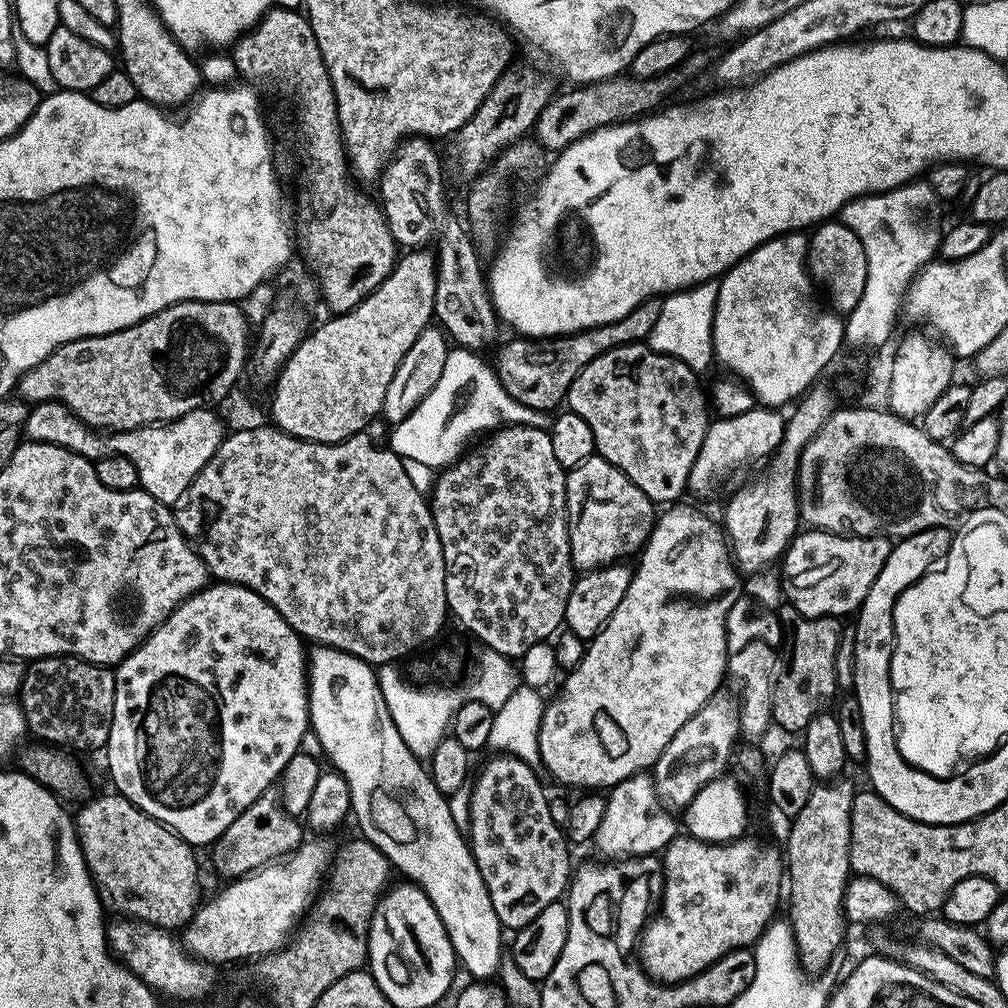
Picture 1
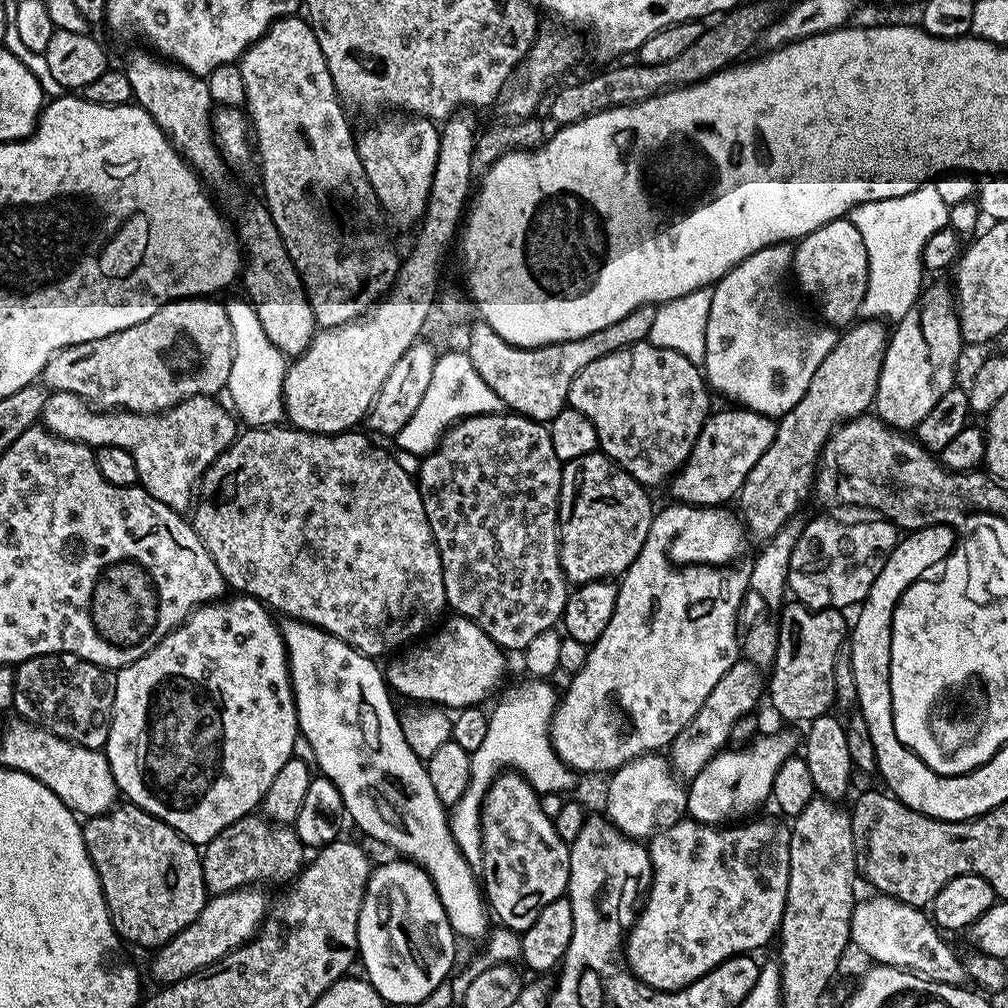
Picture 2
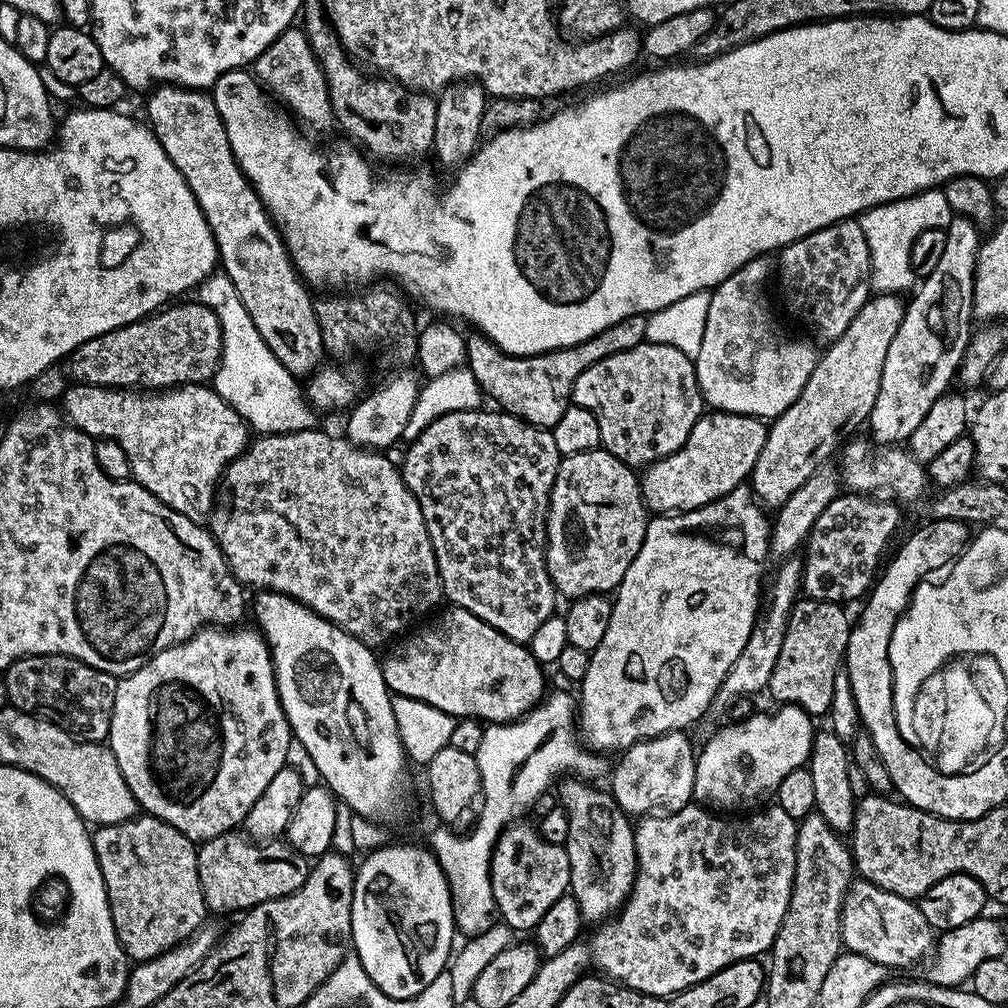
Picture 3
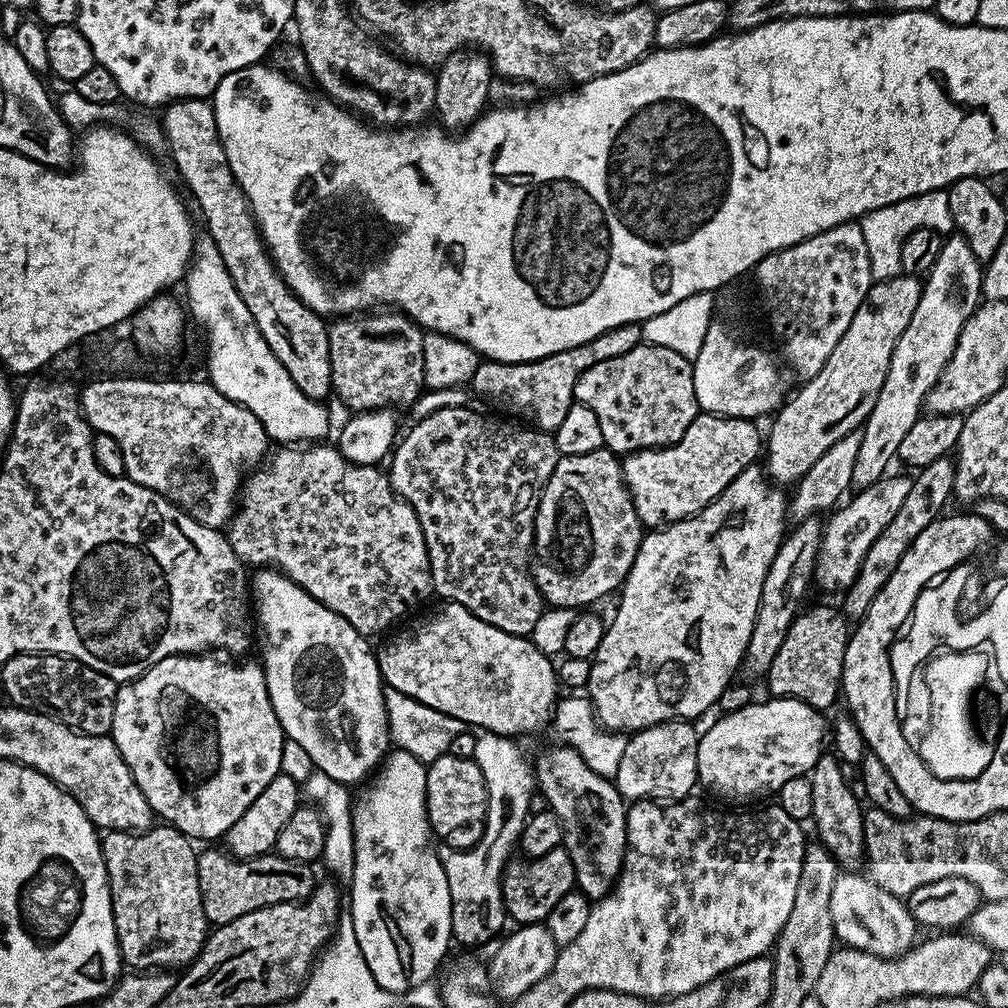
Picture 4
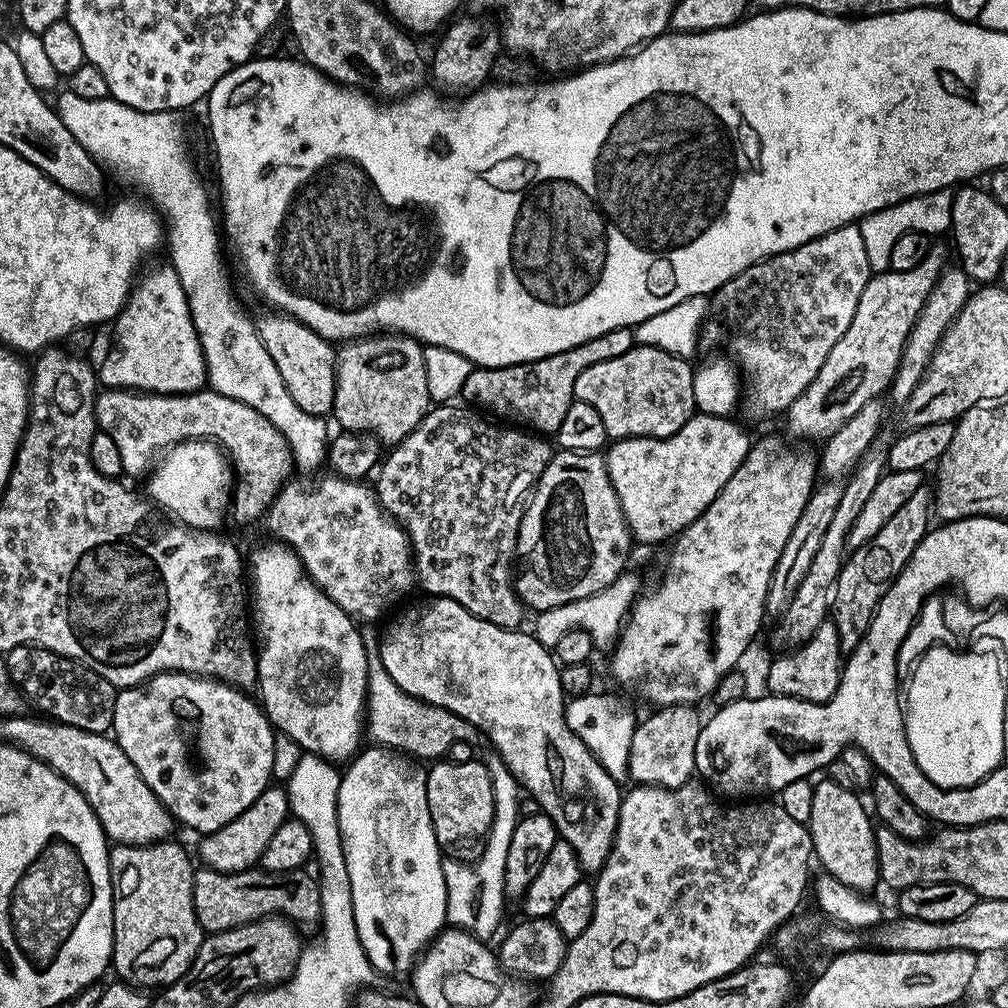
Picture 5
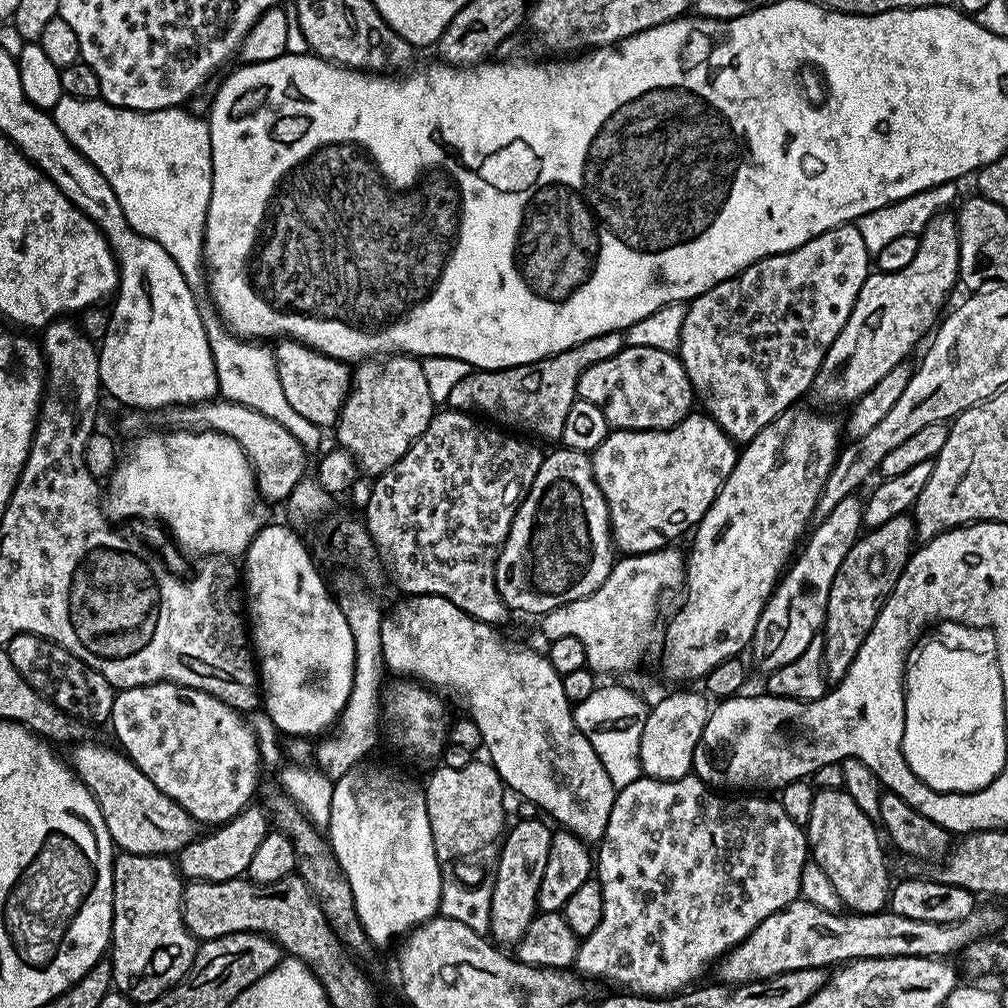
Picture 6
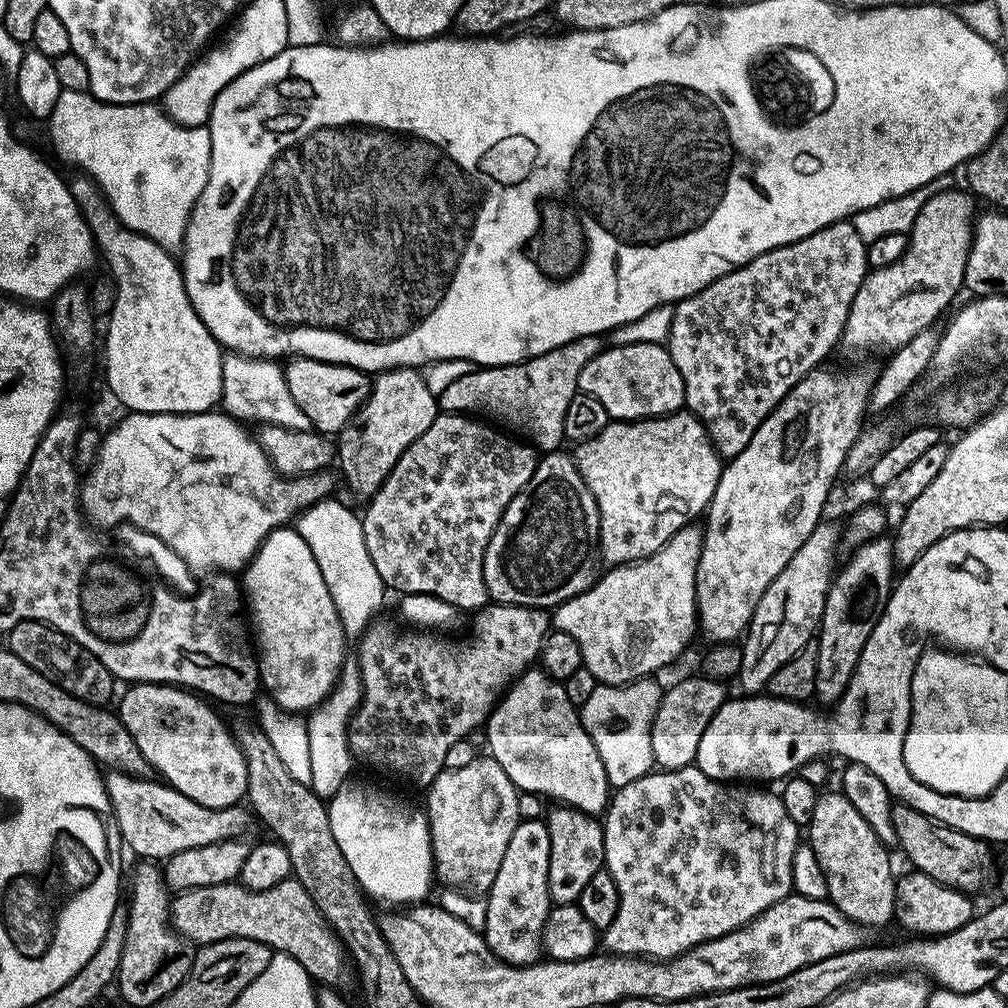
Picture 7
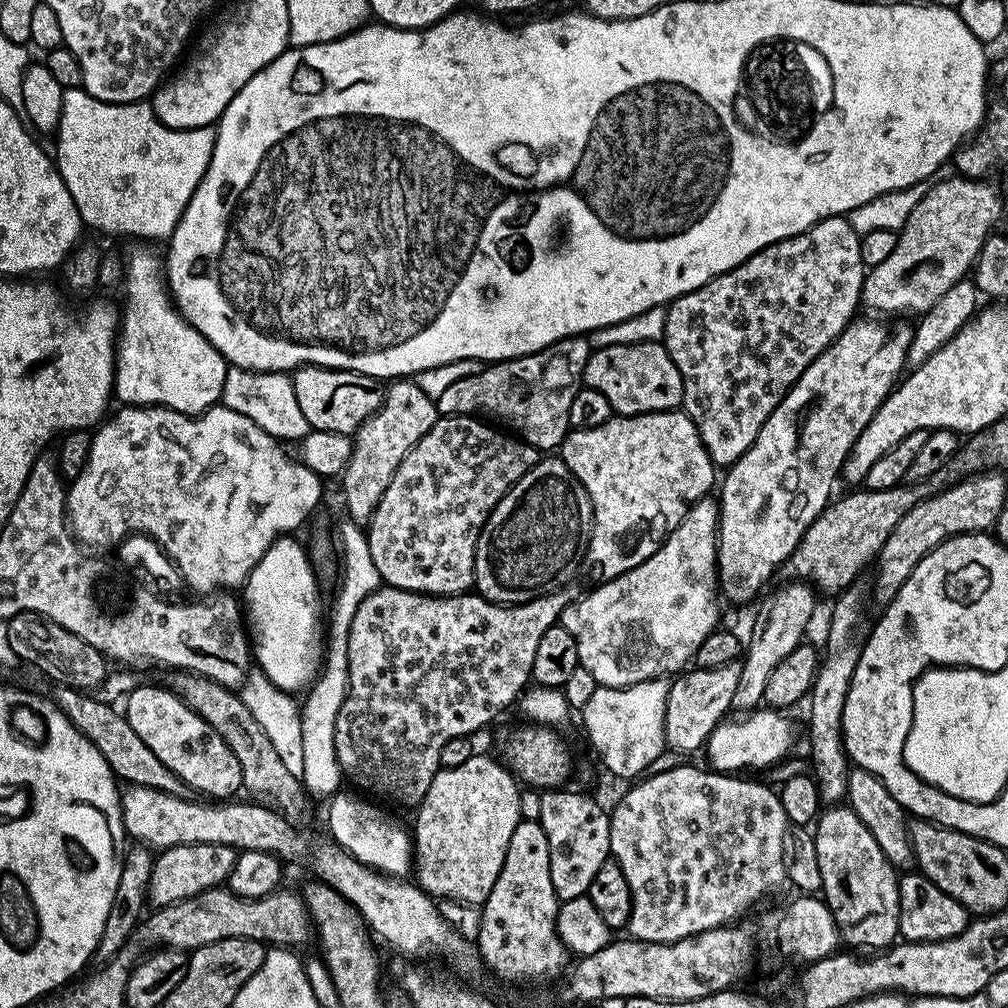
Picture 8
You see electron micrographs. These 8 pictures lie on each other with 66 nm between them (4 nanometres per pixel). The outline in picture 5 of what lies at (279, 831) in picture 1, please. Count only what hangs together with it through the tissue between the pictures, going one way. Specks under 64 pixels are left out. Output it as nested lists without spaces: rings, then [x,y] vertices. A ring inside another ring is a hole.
[[[200,866],[192,878],[194,914],[208,934],[225,932],[264,916],[283,916],[297,926],[319,925],[322,920],[320,893],[319,879],[308,870],[266,872],[254,867],[244,872],[219,872]]]

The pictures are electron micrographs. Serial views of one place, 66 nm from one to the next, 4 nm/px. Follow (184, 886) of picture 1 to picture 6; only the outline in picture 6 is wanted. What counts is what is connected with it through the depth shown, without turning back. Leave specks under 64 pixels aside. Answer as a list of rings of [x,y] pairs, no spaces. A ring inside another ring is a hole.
[[[120,852],[112,861],[112,939],[110,941],[110,959],[112,962],[112,982],[115,991],[128,997],[136,1006],[147,1006],[154,1002],[166,990],[170,990],[185,974],[190,970],[190,966],[196,957],[198,941],[193,936],[191,930],[186,926],[184,915],[182,914],[182,898],[184,897],[185,877],[180,875],[177,861],[171,855],[167,856],[147,856],[146,854],[134,854],[133,852]]]

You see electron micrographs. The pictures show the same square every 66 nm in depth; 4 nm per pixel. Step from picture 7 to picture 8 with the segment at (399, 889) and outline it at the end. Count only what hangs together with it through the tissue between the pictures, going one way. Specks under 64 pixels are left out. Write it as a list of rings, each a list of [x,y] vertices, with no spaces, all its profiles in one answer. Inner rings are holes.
[[[333,795],[330,800],[332,805],[328,808],[328,828],[332,831],[329,832],[331,839],[367,868],[373,868],[386,876],[407,877],[414,864],[414,840],[409,829],[407,832],[390,813],[383,812],[379,803],[359,795],[342,795]]]

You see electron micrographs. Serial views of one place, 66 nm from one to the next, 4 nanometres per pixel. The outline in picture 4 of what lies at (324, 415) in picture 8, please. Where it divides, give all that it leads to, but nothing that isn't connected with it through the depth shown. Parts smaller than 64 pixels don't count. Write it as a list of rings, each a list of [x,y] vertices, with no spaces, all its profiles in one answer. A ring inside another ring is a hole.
[[[201,98],[199,100],[174,100],[171,104],[163,109],[164,124],[162,123],[162,136],[166,141],[166,148],[168,144],[168,152],[172,155],[172,164],[176,167],[178,175],[184,179],[186,187],[192,191],[192,196],[196,199],[196,204],[200,207],[200,212],[204,215],[204,224],[207,235],[212,237],[214,246],[218,246],[218,254],[222,254],[222,262],[226,262],[226,270],[230,270],[230,278],[234,278],[234,286],[238,290],[238,294],[242,294],[242,302],[246,302],[246,306],[250,310],[250,314],[254,314],[254,322],[258,326],[258,330],[262,334],[262,338],[266,338],[266,346],[270,346],[270,350],[274,350],[274,358],[278,358],[278,362],[282,362],[282,366],[286,366],[286,374],[290,374],[290,378],[294,382],[294,386],[298,386],[298,390],[302,394],[311,398],[311,400],[323,401],[324,395],[329,395],[332,392],[332,371],[330,370],[330,342],[328,341],[328,324],[325,317],[320,316],[314,310],[310,310],[301,302],[298,297],[293,294],[287,286],[285,286],[283,279],[276,270],[276,265],[270,259],[267,248],[264,247],[259,231],[256,227],[256,219],[252,217],[252,210],[248,206],[248,200],[244,196],[244,192],[238,186],[238,182],[234,178],[234,174],[230,170],[230,166],[226,162],[226,150],[220,141],[220,135],[216,129],[216,119],[214,118],[214,110],[211,103],[207,99]]]

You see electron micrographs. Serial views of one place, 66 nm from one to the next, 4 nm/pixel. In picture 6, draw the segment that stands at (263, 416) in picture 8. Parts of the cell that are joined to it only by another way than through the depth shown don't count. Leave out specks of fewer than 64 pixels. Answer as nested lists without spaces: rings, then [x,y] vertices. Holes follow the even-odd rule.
[[[204,306],[200,309],[200,317],[206,326],[206,338],[210,342],[210,354],[214,354],[214,366],[218,378],[218,392],[225,400],[233,400],[235,404],[246,406],[250,410],[258,410],[258,414],[266,414],[266,418],[274,418],[298,442],[302,442],[305,450],[313,450],[320,444],[322,430],[314,422],[302,418],[294,406],[282,394],[282,382],[278,382],[276,357],[271,347],[260,342],[253,342],[248,338],[241,338],[235,332],[229,332],[223,320],[216,315],[211,307]]]

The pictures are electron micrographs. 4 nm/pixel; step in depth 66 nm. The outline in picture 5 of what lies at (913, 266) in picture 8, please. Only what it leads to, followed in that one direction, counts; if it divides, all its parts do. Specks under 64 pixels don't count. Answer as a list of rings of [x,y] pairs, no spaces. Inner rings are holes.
[[[932,246],[929,247],[924,261],[914,266],[914,270],[877,272],[868,279],[866,290],[862,290],[862,298],[858,298],[858,310],[854,310],[854,322],[850,322],[846,334],[838,338],[826,362],[822,362],[822,370],[818,370],[814,382],[810,382],[808,389],[788,407],[786,419],[788,428],[794,435],[801,436],[804,439],[801,441],[804,442],[812,442],[808,441],[812,439],[816,439],[817,442],[823,441],[842,426],[846,426],[846,422],[850,422],[850,418],[854,418],[854,414],[858,414],[858,410],[862,410],[866,402],[883,397],[889,391],[889,385],[899,368],[907,336],[945,267],[943,250]]]

